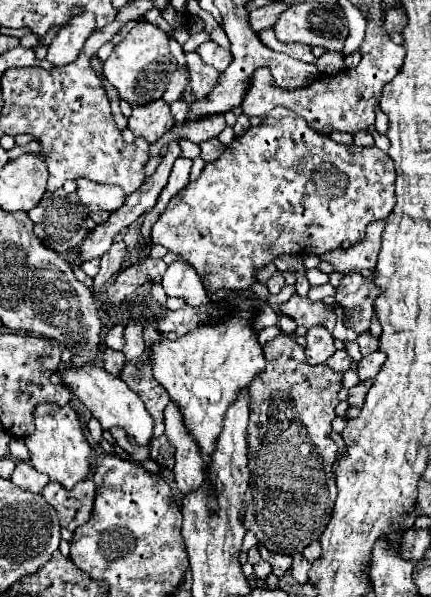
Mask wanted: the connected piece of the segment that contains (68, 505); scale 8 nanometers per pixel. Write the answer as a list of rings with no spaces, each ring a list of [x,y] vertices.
[[[87,478],[71,490],[65,490],[61,484],[49,482],[43,490],[43,498],[57,510],[61,526],[73,532],[91,516],[95,500],[95,482]]]

